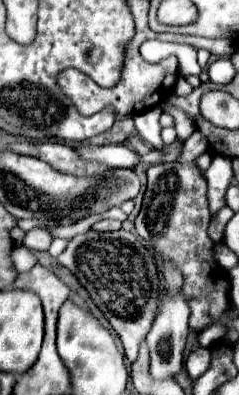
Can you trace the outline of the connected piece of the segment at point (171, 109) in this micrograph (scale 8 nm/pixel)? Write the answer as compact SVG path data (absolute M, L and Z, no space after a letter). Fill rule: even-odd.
M163 102L161 108L163 108L163 112L173 116L177 139L184 142L195 131L195 122L191 122L191 118L187 118L187 114L183 114L183 110L175 110L175 106L169 106L167 102Z

